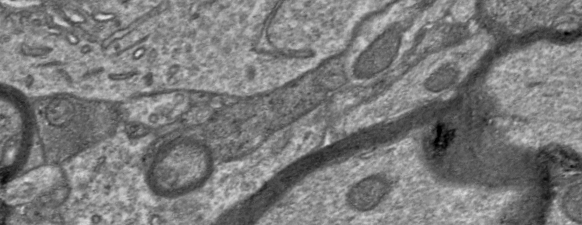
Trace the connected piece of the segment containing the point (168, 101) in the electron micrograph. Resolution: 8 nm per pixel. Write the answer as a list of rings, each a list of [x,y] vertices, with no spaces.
[[[188,91],[142,95],[115,105],[123,122],[138,122],[151,130],[173,122],[191,106]]]

